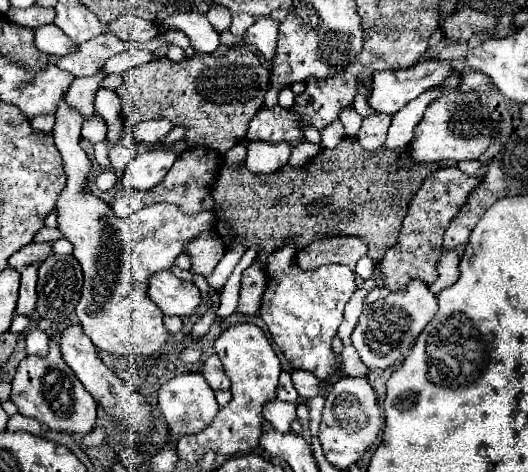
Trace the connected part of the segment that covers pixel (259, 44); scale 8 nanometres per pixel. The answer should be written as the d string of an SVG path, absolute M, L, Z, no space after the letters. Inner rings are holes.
M262 16L258 18L246 32L244 42L252 44L254 48L264 54L264 60L268 64L268 70L272 70L272 60L276 58L276 38L278 38L278 22Z

